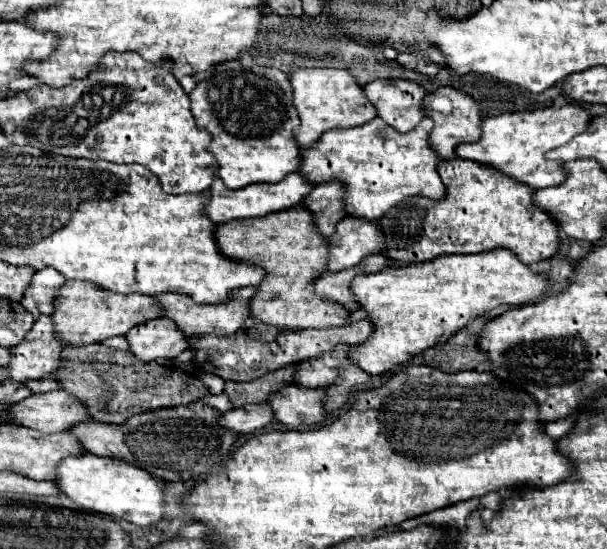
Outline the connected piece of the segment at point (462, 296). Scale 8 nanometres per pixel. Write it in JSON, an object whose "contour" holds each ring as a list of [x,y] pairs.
{"contour":[[[507,248],[483,254],[449,254],[431,262],[359,274],[351,288],[359,304],[375,322],[373,336],[353,350],[353,362],[369,374],[383,374],[405,366],[411,358],[435,344],[447,342],[455,332],[497,306],[523,306],[541,298],[553,286],[549,278],[533,272]]]}

